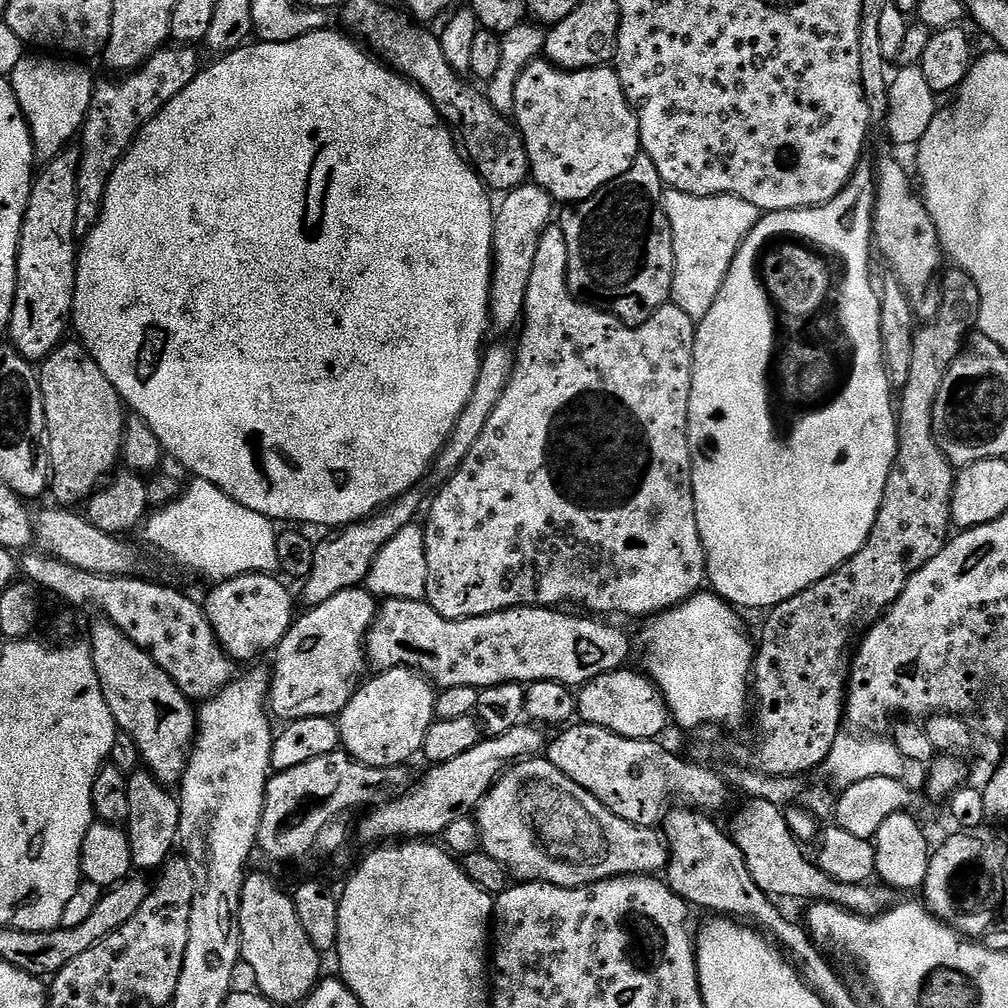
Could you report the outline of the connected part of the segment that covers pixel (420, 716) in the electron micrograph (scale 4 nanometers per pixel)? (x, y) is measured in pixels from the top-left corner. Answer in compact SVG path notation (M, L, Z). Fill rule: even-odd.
M385 668L375 673L376 677L365 679L350 698L350 702L340 711L340 743L343 751L358 762L375 768L398 768L407 765L407 760L419 757L424 751L426 730L430 730L436 719L437 689L428 677L421 676L413 668Z

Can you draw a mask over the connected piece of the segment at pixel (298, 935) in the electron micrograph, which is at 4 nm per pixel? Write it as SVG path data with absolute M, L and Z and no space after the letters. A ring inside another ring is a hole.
M249 871L242 886L242 902L240 903L240 958L252 971L256 979L255 987L261 996L271 1000L273 1005L296 1004L303 1005L308 995L316 989L321 979L320 960L322 953L306 938L306 930L302 930L302 922L298 922L298 910L294 910L292 892L280 889L280 884L272 876L264 872Z

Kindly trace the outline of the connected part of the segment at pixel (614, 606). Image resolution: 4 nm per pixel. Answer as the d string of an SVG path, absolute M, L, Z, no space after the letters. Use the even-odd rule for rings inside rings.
M553 222L538 240L538 251L534 258L534 271L530 274L530 286L526 286L526 302L524 303L524 319L520 332L520 344L515 345L516 365L511 382L506 386L502 398L498 398L498 406L494 406L494 414L486 421L486 430L478 434L478 442L470 449L470 454L462 462L462 466L449 480L443 481L440 493L436 496L436 501L432 504L432 509L428 512L428 524L423 525L425 534L426 552L426 603L442 618L447 620L465 620L475 616L485 616L495 612L505 612L507 608L555 608L568 606L564 604L577 604L577 609L588 614L599 614L601 617L609 618L617 612L620 616L644 616L651 617L657 612L665 612L667 608L673 608L683 604L692 596L701 591L700 587L706 584L706 561L704 559L704 543L698 530L698 518L696 517L696 507L694 506L694 490L692 489L692 455L690 454L690 442L688 441L688 415L690 414L690 390L692 389L692 367L694 366L694 342L696 341L697 321L690 318L690 314L682 314L678 306L674 303L666 303L655 312L655 314L639 326L629 326L623 324L617 316L611 316L600 308L593 308L592 305L584 303L582 300L575 300L572 291L568 289L568 263L570 262L570 250L566 246L566 234L560 229L559 223Z

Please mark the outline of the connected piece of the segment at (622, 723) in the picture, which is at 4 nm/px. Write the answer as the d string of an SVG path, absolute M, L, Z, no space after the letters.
M625 666L610 674L602 674L576 692L576 716L585 724L602 726L622 738L654 740L663 737L670 725L668 704L658 686L643 671L631 672Z

